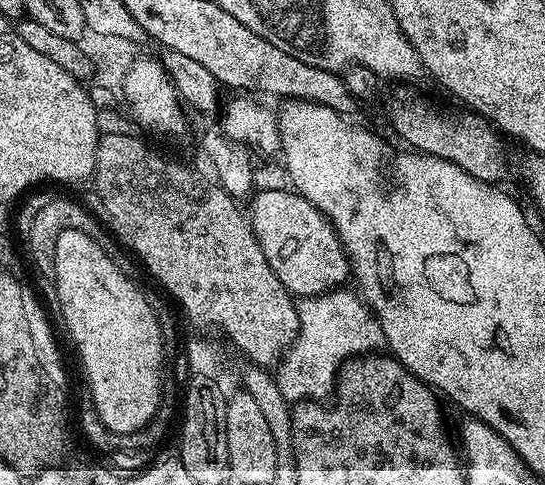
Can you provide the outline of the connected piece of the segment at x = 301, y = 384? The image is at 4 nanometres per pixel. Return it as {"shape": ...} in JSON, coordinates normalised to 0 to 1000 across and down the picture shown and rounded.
{"shape":[[[626,592],[607,604],[587,604],[582,612],[552,612],[543,621],[547,641],[547,691],[539,707],[528,718],[517,742],[505,755],[503,775],[510,790],[510,806],[517,806],[521,821],[532,831],[560,823],[594,823],[600,810],[611,808],[620,784],[620,771],[633,744],[662,732],[681,730],[705,711],[705,685],[690,647],[651,602],[637,604],[637,594]]]}

